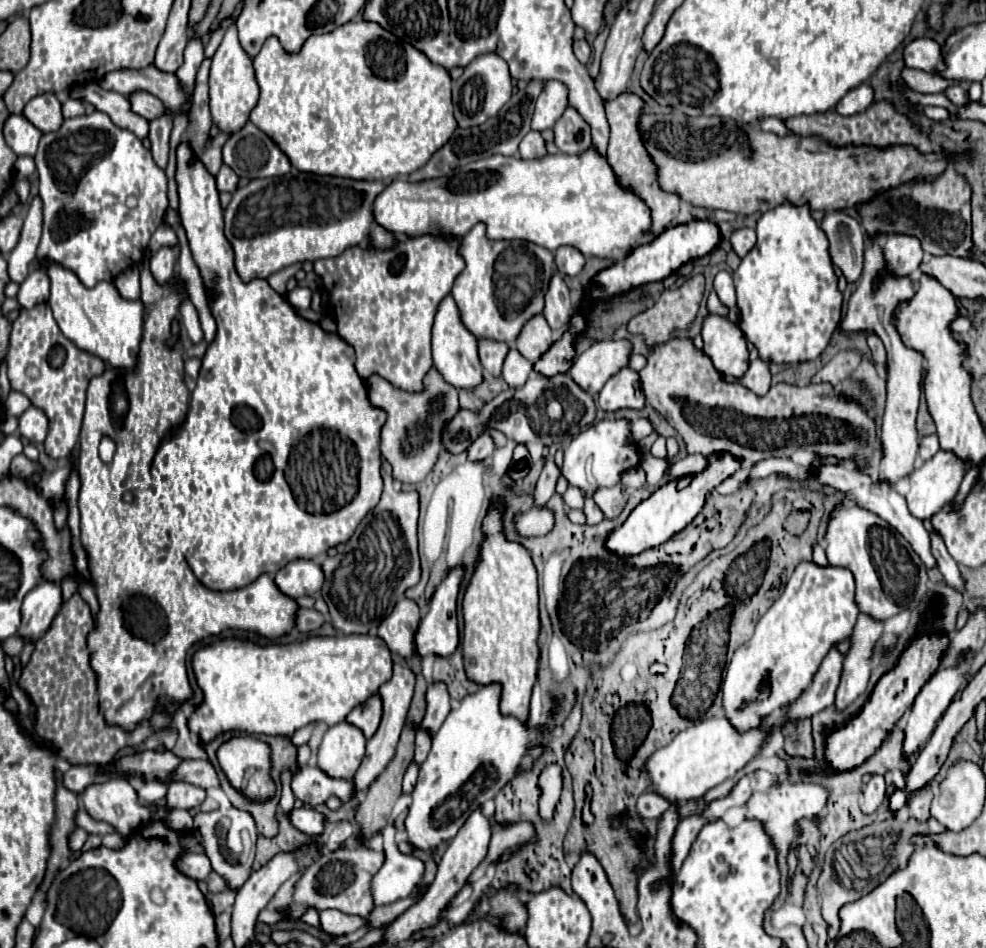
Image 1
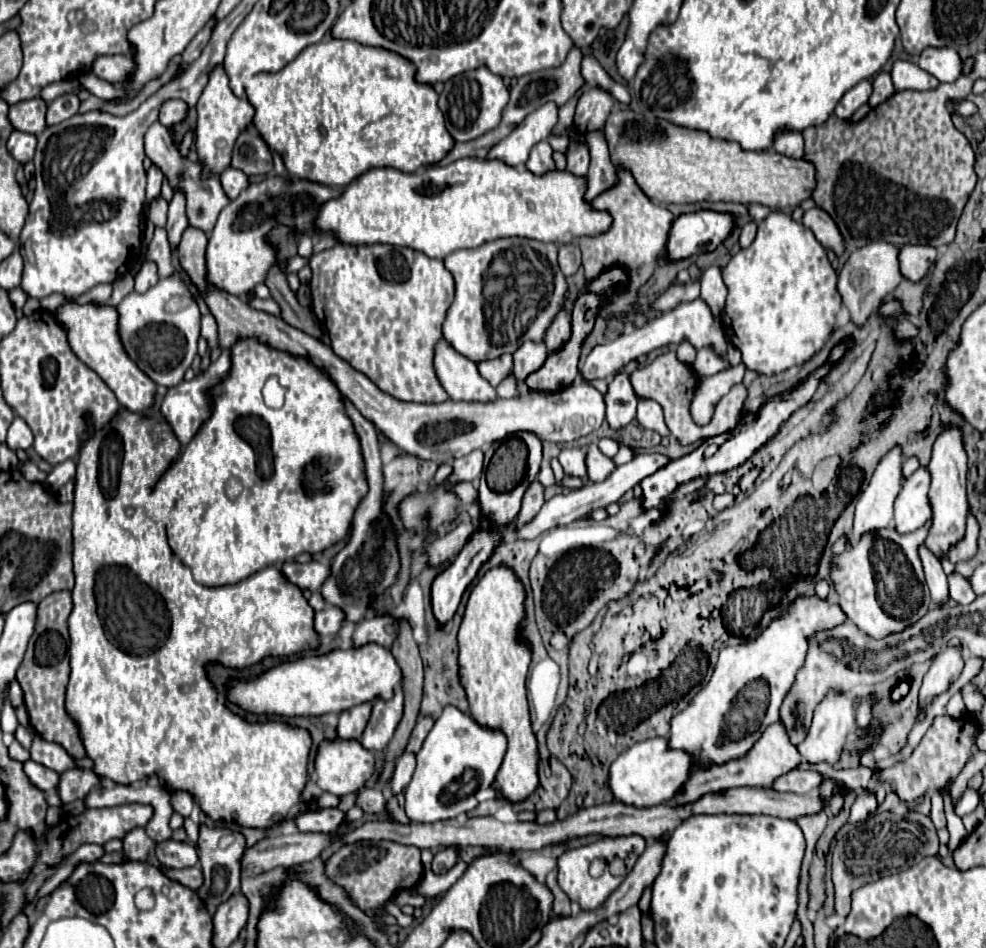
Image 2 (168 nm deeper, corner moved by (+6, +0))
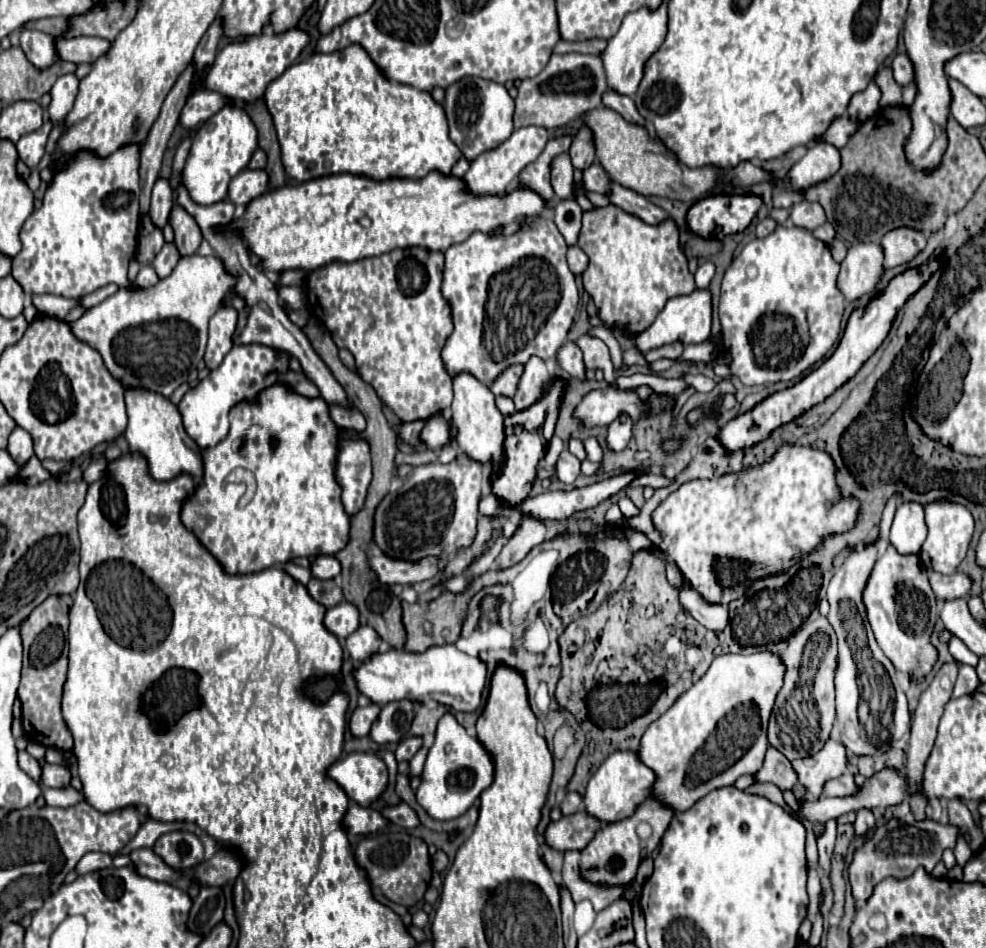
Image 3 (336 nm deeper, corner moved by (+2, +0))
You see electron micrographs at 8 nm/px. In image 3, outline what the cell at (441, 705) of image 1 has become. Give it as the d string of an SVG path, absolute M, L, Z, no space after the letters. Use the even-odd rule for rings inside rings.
M413 736L413 738L409 738L409 740L401 740L399 746L397 746L397 750L395 750L397 762L411 760L421 746L423 746L423 738L421 738L421 736Z

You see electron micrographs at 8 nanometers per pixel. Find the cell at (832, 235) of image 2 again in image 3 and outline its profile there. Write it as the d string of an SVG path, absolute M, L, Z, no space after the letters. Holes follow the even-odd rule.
M803 200L801 204L791 206L791 218L789 218L789 222L793 222L799 228L805 228L805 230L813 232L815 228L823 226L827 220L825 220L823 208L817 202Z

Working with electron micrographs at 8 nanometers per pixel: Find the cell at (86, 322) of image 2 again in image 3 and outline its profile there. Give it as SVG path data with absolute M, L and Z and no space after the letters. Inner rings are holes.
M127 386L125 404L129 416L125 440L129 442L131 452L141 452L147 458L149 474L155 480L171 480L181 472L201 478L201 448L185 434L181 414L177 414L177 406L169 398L145 388Z

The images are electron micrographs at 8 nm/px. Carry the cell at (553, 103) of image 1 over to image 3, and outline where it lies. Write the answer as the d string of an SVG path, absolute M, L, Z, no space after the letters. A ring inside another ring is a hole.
M525 126L525 128L515 130L497 148L487 150L487 152L479 154L473 160L469 172L463 176L467 186L469 186L469 190L473 194L501 194L501 192L505 192L511 184L515 184L515 180L519 178L521 170L527 164L531 164L531 162L535 162L539 158L539 154L543 152L547 140L549 140L549 130L541 128L541 126Z

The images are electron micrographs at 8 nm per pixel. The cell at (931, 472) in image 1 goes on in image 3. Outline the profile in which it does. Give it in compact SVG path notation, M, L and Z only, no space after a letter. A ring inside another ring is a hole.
M901 502L891 526L891 544L901 554L919 554L925 542L927 526L923 506L919 502Z

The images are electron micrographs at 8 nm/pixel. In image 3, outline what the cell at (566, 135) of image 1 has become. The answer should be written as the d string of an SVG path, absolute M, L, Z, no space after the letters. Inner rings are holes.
M593 162L589 168L583 170L583 184L591 192L605 194L609 190L609 178L599 162Z

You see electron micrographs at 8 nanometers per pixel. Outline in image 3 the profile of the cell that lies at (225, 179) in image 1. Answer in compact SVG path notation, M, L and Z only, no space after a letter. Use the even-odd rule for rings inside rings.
M241 170L229 184L229 200L235 204L249 204L267 190L265 170Z

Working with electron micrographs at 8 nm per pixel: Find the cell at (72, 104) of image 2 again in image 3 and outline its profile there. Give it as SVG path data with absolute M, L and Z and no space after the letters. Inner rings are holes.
M75 74L61 76L51 88L51 104L49 104L49 120L61 122L73 110L75 98L79 94L79 78Z

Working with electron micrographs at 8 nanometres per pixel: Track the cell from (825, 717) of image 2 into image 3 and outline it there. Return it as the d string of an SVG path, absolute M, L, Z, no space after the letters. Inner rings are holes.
M829 736L827 742L823 744L823 748L815 756L793 760L793 768L797 770L799 782L815 798L819 798L823 784L845 772L845 768L847 768L847 750L841 742L837 742Z

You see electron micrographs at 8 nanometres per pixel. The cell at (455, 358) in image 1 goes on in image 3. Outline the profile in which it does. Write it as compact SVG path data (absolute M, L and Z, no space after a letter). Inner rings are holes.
M459 372L453 376L453 404L451 404L451 420L457 426L457 446L471 456L473 460L481 462L485 470L499 464L503 458L503 414L495 406L495 394L489 390L487 384L477 380L469 372Z

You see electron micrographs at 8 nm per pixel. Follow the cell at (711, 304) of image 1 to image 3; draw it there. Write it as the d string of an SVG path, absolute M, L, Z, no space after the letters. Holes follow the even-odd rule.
M603 206L583 212L583 226L579 234L579 248L589 256L589 268L583 272L583 286L599 308L599 318L605 326L621 326L627 334L639 334L649 328L657 314L665 308L669 298L691 294L695 290L695 280L687 270L687 258L679 248L677 224L667 218L659 224L647 224L631 212L619 206Z

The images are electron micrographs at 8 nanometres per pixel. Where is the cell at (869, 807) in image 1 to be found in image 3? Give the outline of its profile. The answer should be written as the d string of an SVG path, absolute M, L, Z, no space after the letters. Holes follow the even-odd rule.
M863 808L863 810L859 810L857 812L857 820L855 820L855 834L865 834L869 828L873 828L873 824L875 824L875 816L873 816L873 812L871 810L867 810L867 808Z

